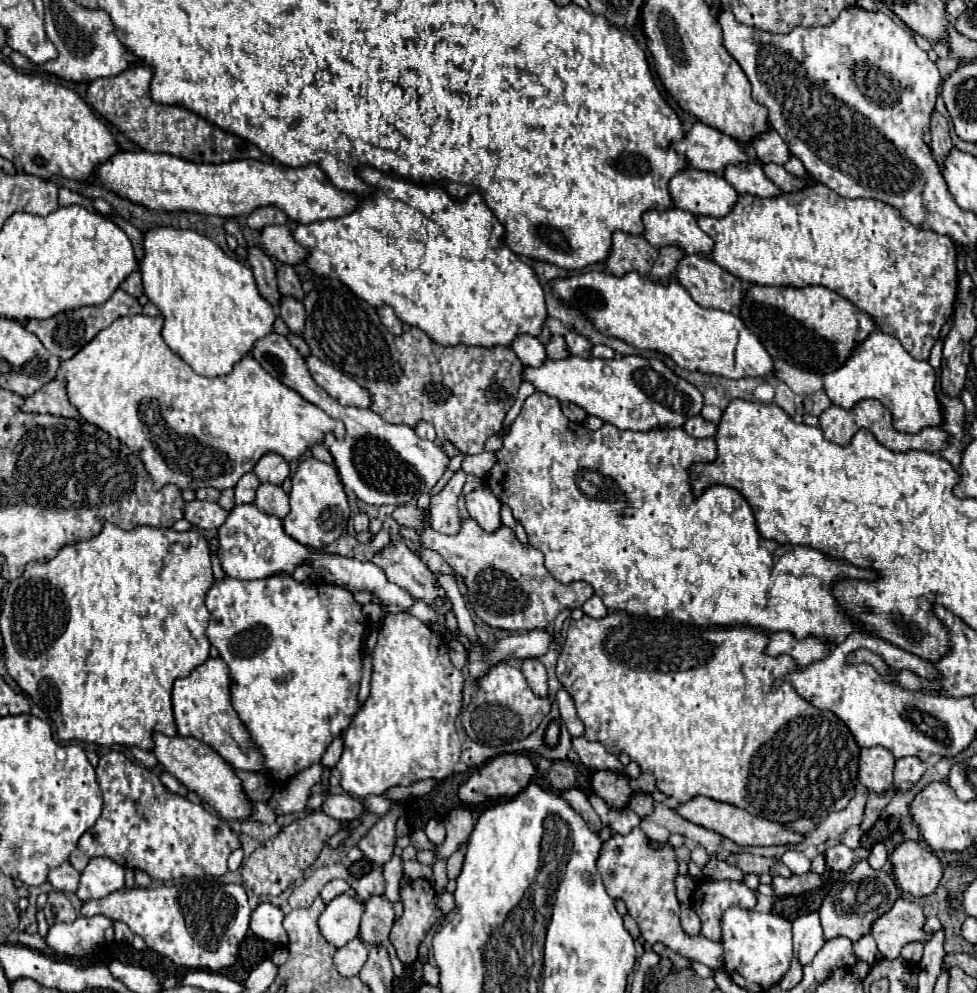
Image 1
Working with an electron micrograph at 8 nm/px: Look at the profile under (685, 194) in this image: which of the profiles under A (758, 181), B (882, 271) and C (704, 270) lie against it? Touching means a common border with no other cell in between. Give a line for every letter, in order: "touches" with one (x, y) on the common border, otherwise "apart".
A: touches (730, 183)
B: touches (725, 215)
C: apart

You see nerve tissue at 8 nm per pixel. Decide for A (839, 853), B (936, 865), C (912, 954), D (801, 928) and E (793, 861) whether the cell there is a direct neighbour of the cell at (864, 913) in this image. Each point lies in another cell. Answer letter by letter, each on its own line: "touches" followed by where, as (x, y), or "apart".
A: touches (849, 869)
B: touches (895, 881)
C: apart
D: touches (821, 926)
E: apart

